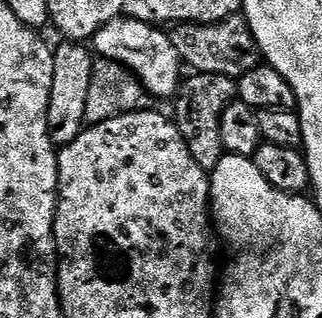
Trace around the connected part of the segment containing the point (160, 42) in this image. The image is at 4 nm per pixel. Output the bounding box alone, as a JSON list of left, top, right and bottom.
[92,16,184,98]

